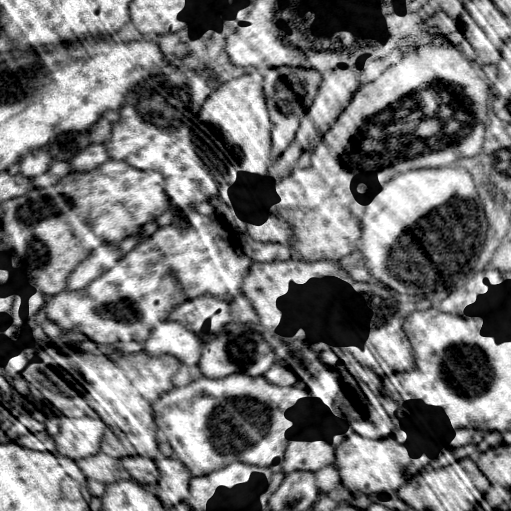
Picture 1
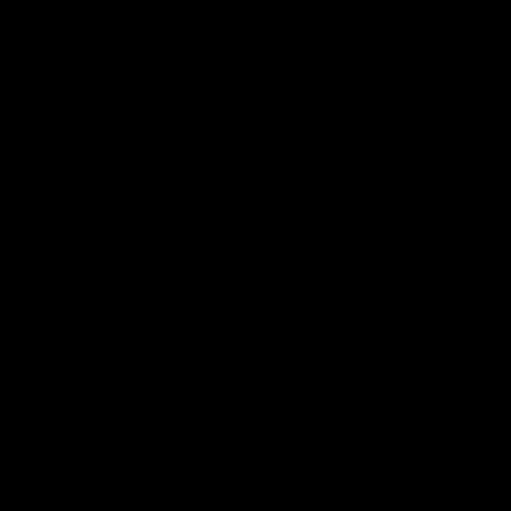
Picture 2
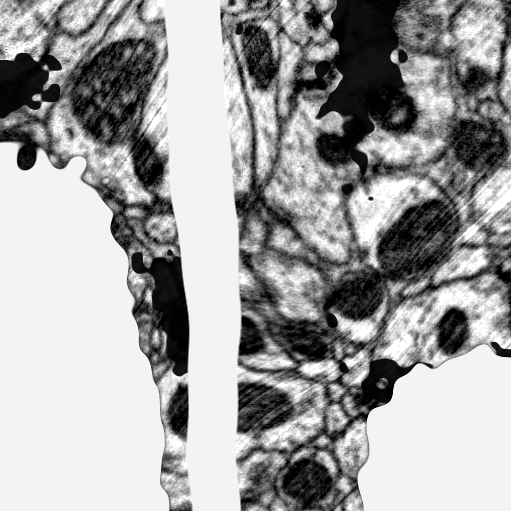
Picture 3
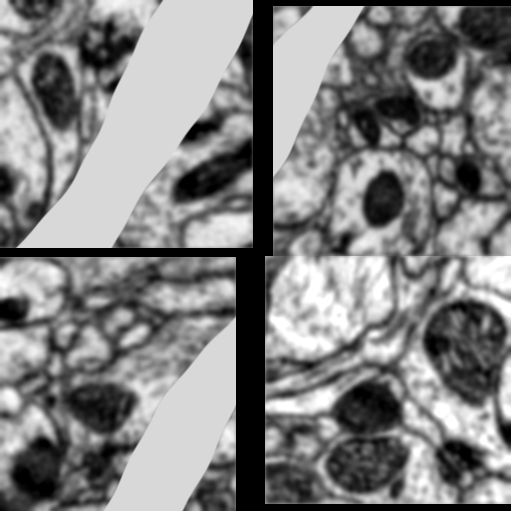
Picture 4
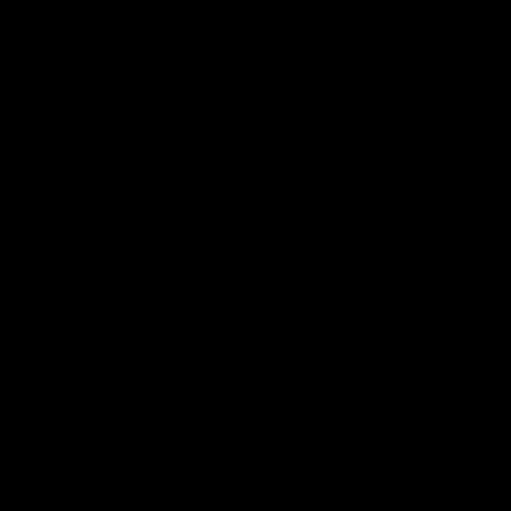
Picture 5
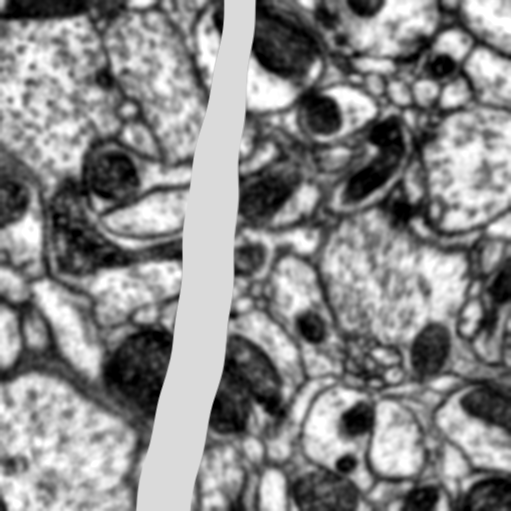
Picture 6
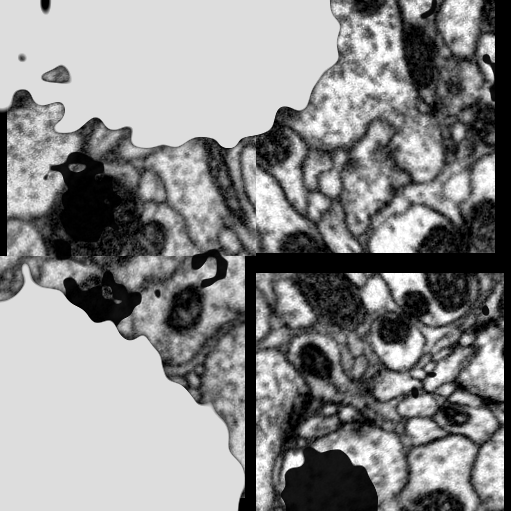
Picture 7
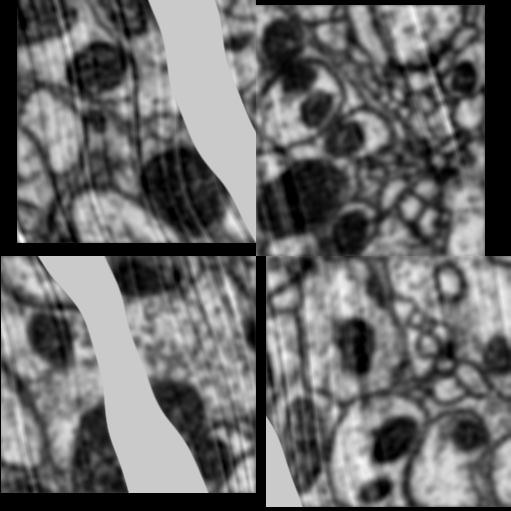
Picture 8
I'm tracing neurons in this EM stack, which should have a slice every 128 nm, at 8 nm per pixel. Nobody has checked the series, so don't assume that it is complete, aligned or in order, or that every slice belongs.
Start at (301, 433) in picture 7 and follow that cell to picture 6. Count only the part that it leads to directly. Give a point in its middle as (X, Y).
(413, 180)

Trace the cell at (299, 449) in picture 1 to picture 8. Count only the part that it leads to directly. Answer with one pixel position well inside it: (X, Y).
(470, 112)

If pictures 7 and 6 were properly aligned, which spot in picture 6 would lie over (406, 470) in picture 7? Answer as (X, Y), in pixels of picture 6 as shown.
(492, 113)

